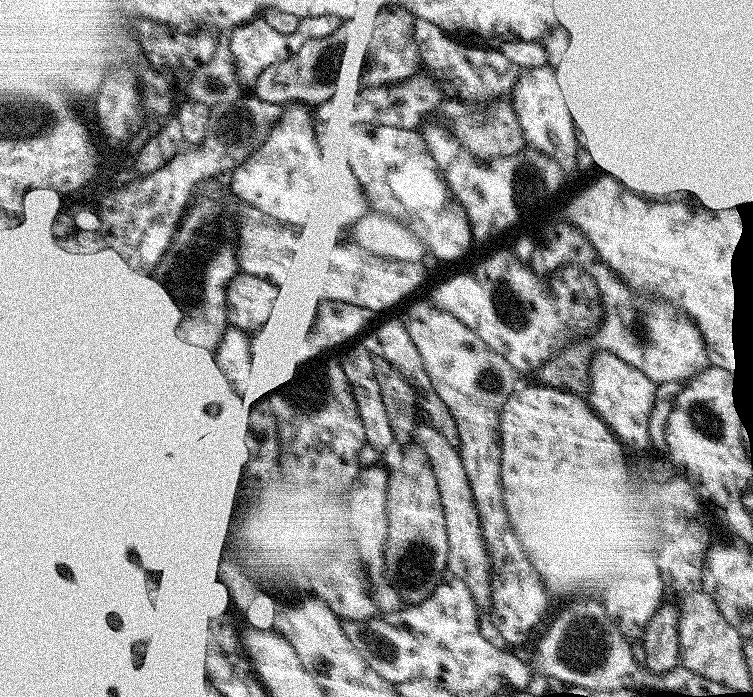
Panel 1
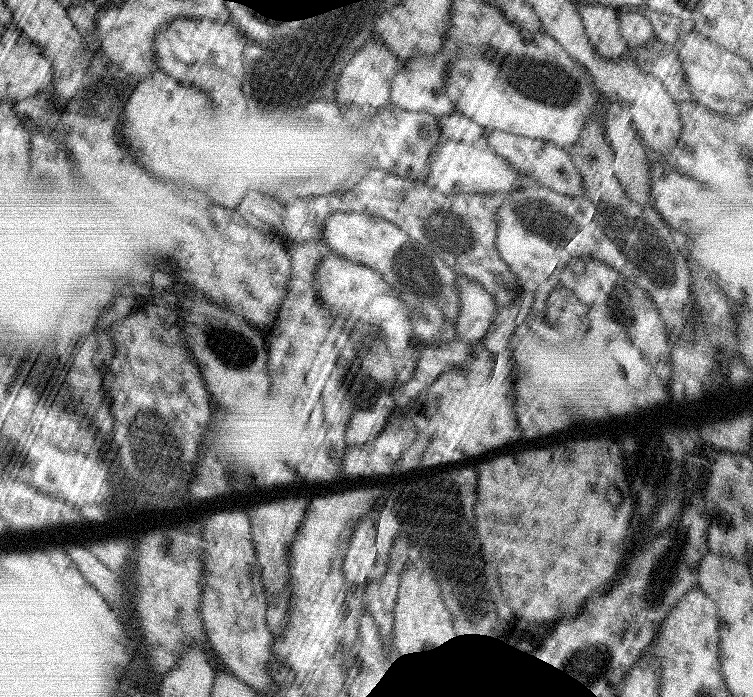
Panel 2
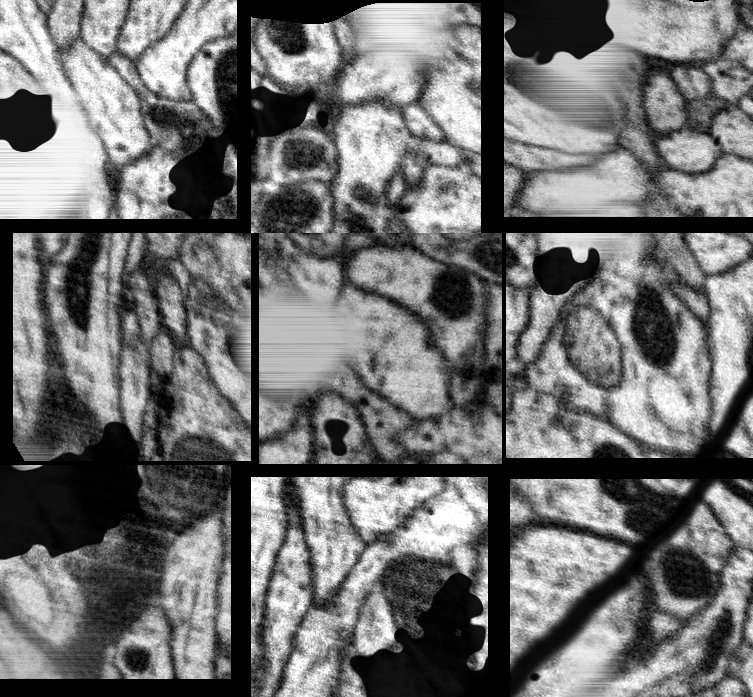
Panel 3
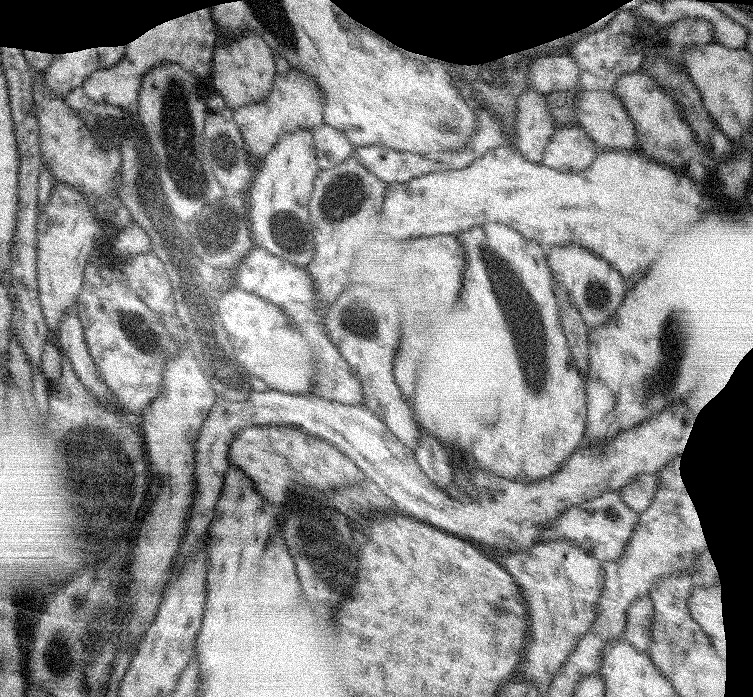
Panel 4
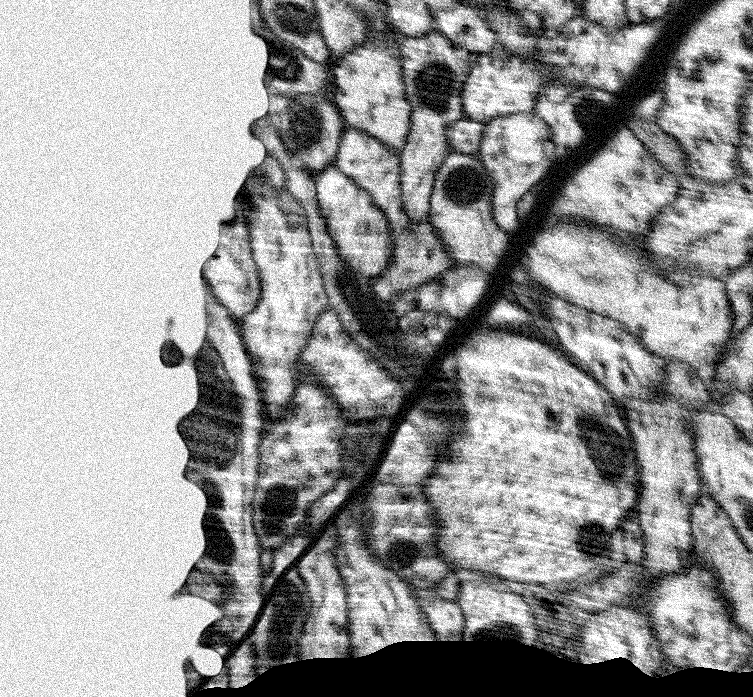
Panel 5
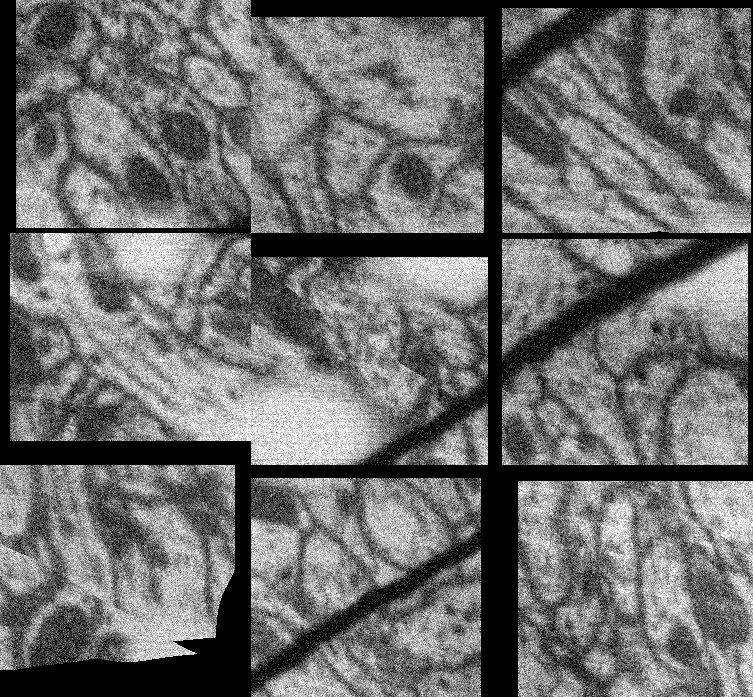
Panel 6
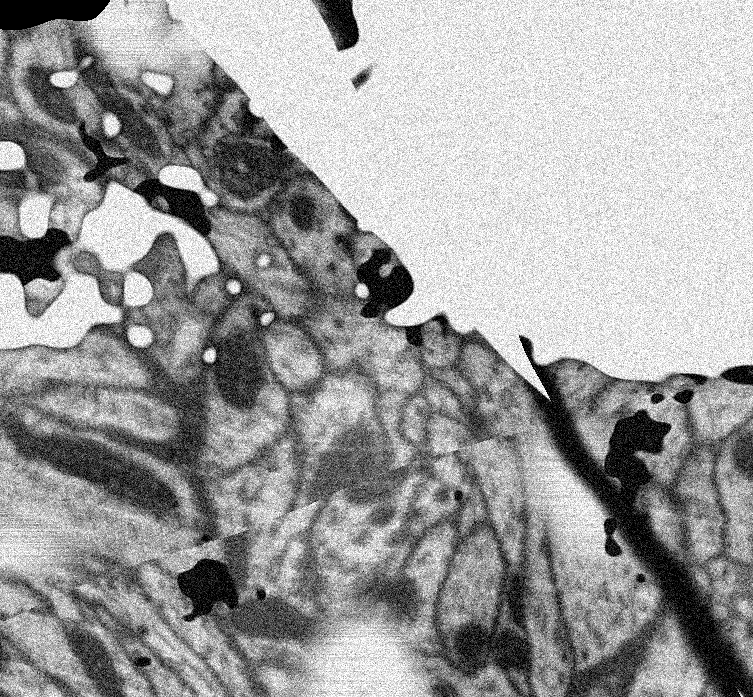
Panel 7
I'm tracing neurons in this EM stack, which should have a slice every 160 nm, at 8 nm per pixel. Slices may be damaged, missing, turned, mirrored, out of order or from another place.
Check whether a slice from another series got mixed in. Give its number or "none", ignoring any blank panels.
none

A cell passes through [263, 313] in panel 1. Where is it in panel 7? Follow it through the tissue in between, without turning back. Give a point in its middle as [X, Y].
[295, 360]

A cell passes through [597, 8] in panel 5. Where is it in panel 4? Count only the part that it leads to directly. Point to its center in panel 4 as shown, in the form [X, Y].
[534, 127]

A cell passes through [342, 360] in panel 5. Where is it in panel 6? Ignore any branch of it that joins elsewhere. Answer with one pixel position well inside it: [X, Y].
[570, 371]

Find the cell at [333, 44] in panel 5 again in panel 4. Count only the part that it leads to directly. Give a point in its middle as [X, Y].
[295, 100]

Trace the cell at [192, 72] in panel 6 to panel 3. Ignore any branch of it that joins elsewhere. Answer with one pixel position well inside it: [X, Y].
[452, 203]

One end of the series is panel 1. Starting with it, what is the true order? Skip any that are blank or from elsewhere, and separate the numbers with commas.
1, 7, 6, 2, 3, 4, 5

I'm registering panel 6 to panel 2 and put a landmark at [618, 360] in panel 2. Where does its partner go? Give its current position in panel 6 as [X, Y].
[253, 53]

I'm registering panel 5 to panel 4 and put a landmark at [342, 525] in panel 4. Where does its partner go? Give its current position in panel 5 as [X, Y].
[460, 385]

